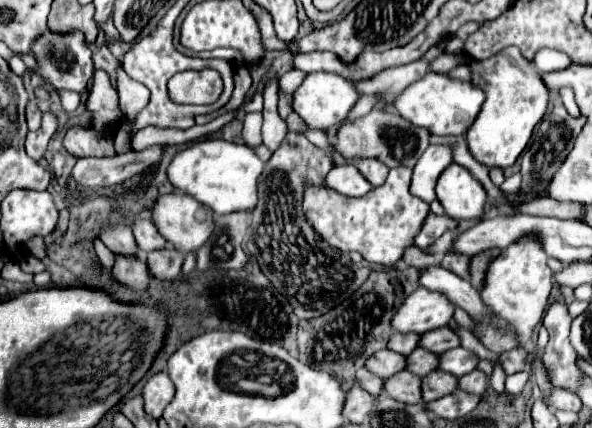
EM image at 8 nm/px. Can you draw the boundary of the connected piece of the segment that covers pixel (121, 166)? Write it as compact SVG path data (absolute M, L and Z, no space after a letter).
M150 146L144 152L118 154L114 158L82 158L72 170L72 178L88 188L108 188L132 180L152 162L158 162L164 146Z

